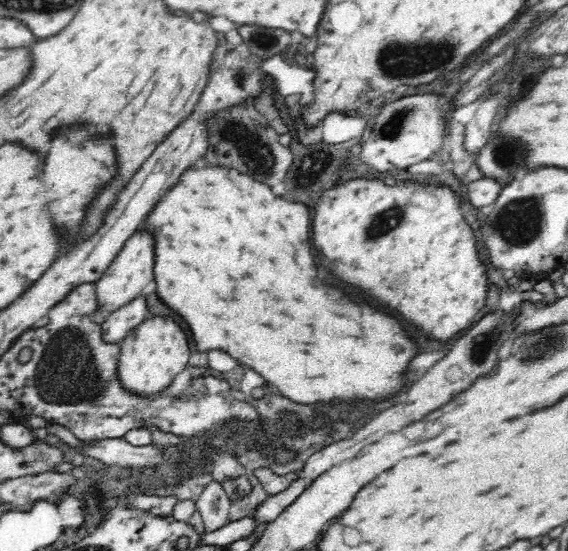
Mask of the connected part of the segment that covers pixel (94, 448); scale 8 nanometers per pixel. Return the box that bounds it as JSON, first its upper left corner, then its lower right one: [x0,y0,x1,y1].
[76,437,161,468]

